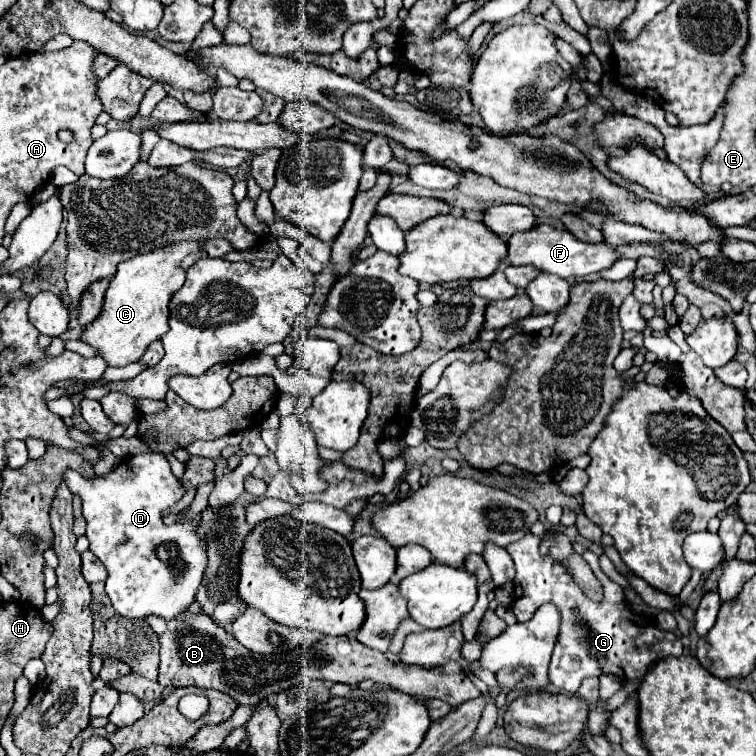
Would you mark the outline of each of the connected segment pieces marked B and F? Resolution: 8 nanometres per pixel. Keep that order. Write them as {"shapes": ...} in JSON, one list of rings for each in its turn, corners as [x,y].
{"shapes":[[[[188,612],[184,614],[184,618],[176,618],[172,622],[164,622],[162,618],[146,618],[146,622],[160,638],[162,650],[158,684],[164,688],[212,688],[230,694],[242,706],[256,706],[270,694],[278,694],[280,690],[298,684],[298,654],[264,656],[250,652],[206,614]]],[[[540,224],[530,230],[524,230],[524,232],[514,232],[508,238],[508,252],[502,258],[502,264],[508,264],[508,266],[530,264],[540,272],[556,274],[560,278],[580,278],[580,276],[610,268],[616,260],[618,260],[618,256],[606,244],[586,244],[586,242],[576,240],[570,232],[556,230],[550,224]]]]}

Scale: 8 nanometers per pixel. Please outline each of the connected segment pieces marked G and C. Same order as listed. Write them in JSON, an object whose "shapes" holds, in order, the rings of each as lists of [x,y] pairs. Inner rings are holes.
{"shapes":[[[[530,534],[520,542],[508,546],[508,554],[516,564],[516,578],[514,578],[514,604],[512,612],[518,622],[526,622],[544,602],[556,602],[560,608],[564,622],[560,626],[558,642],[552,652],[552,662],[548,670],[550,682],[566,692],[576,694],[582,678],[586,676],[602,676],[614,674],[622,680],[642,678],[646,668],[652,660],[664,656],[682,656],[682,642],[672,632],[662,632],[656,624],[648,618],[634,614],[628,604],[624,602],[624,590],[616,582],[612,582],[600,567],[599,557],[594,552],[584,552],[584,560],[590,562],[595,576],[604,586],[604,600],[592,602],[574,578],[568,574],[566,566],[552,558],[550,554],[542,556],[538,546],[540,538]]],[[[204,240],[170,242],[164,248],[148,254],[138,254],[126,262],[120,262],[118,272],[106,292],[104,314],[100,314],[96,322],[84,328],[82,340],[98,348],[100,356],[106,358],[108,366],[126,366],[130,362],[138,362],[146,348],[168,332],[168,304],[172,300],[172,294],[180,290],[186,280],[186,270],[180,264],[186,256],[202,252],[204,244]]]]}

